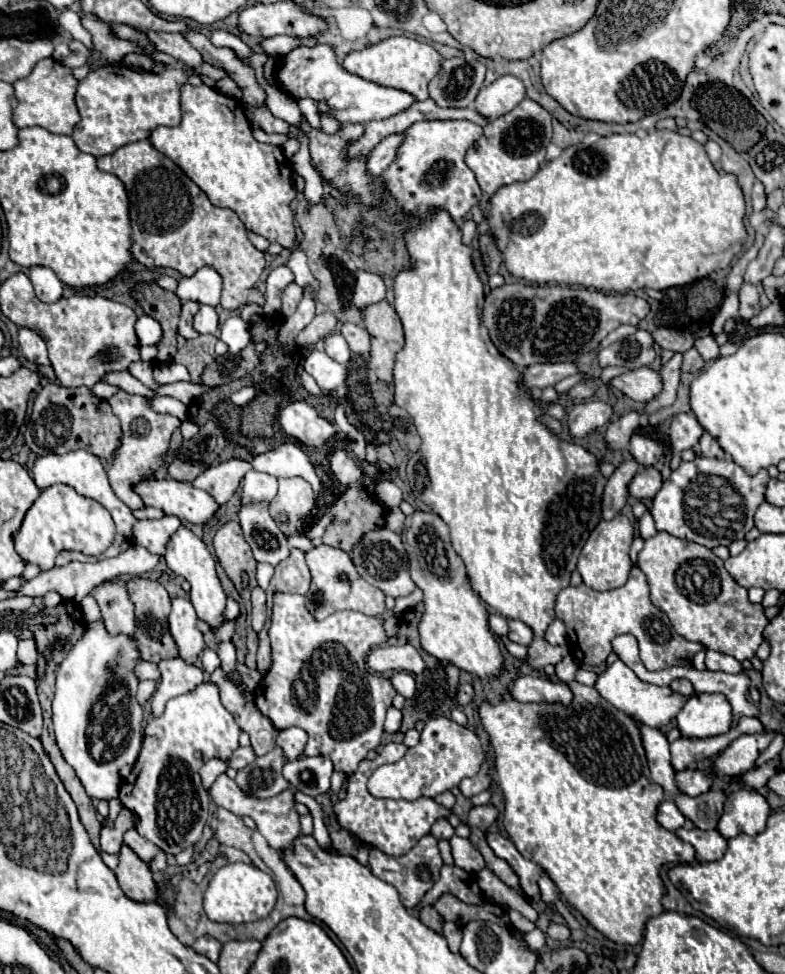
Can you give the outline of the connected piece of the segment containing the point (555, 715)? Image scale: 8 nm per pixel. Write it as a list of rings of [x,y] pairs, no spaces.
[[[568,655],[556,665],[556,677],[564,685],[568,685],[570,691],[574,693],[574,699],[572,699],[570,707],[560,707],[558,703],[518,703],[518,701],[500,701],[496,705],[484,701],[480,705],[480,721],[482,721],[482,727],[486,729],[486,733],[490,737],[490,747],[492,747],[492,753],[494,753],[496,781],[498,781],[498,787],[502,789],[504,801],[506,801],[504,829],[506,829],[508,837],[514,841],[516,849],[526,859],[534,861],[536,865],[540,865],[548,873],[548,877],[554,881],[554,885],[564,895],[564,899],[574,909],[578,909],[582,913],[582,917],[592,927],[596,927],[602,935],[606,935],[614,943],[636,945],[636,943],[642,941],[642,931],[644,931],[646,921],[664,911],[664,907],[662,907],[664,885],[662,885],[662,879],[660,879],[660,873],[658,873],[660,867],[664,863],[692,863],[696,853],[694,853],[692,845],[684,843],[680,837],[676,837],[676,833],[664,829],[656,821],[656,809],[664,801],[664,789],[658,783],[650,783],[652,779],[650,779],[650,771],[648,771],[648,763],[646,763],[638,723],[630,715],[626,715],[624,711],[616,709],[606,699],[602,699],[600,693],[594,687],[586,687],[586,685],[580,685],[576,681],[576,661],[574,661],[574,657]]]

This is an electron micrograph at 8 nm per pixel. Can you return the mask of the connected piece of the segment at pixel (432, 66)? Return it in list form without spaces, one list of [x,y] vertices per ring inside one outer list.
[[[390,37],[386,41],[380,41],[376,45],[362,49],[362,51],[354,51],[354,53],[346,55],[342,67],[348,73],[354,73],[366,81],[378,83],[382,87],[394,87],[394,89],[406,91],[416,101],[424,101],[424,99],[428,99],[426,85],[438,73],[440,63],[442,63],[442,57],[438,55],[438,51],[432,45],[414,41],[408,37]]]

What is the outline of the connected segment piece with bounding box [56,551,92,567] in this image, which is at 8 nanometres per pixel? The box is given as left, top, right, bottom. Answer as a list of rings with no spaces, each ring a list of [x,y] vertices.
[[[62,551],[62,553],[58,555],[58,559],[56,559],[56,565],[60,567],[60,565],[66,565],[66,563],[70,563],[70,561],[92,561],[92,557],[84,557],[82,553],[72,553],[72,551]]]

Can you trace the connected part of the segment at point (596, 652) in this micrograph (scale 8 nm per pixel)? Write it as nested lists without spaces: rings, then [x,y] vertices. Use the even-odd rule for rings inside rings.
[[[632,567],[630,577],[622,587],[610,591],[594,591],[586,585],[562,589],[556,603],[556,617],[566,625],[570,635],[576,635],[576,657],[586,667],[602,665],[612,651],[610,641],[622,633],[632,633],[638,639],[640,659],[646,669],[652,671],[674,665],[692,667],[694,655],[704,649],[700,643],[690,643],[680,637],[670,619],[652,605],[646,575],[638,567]]]

